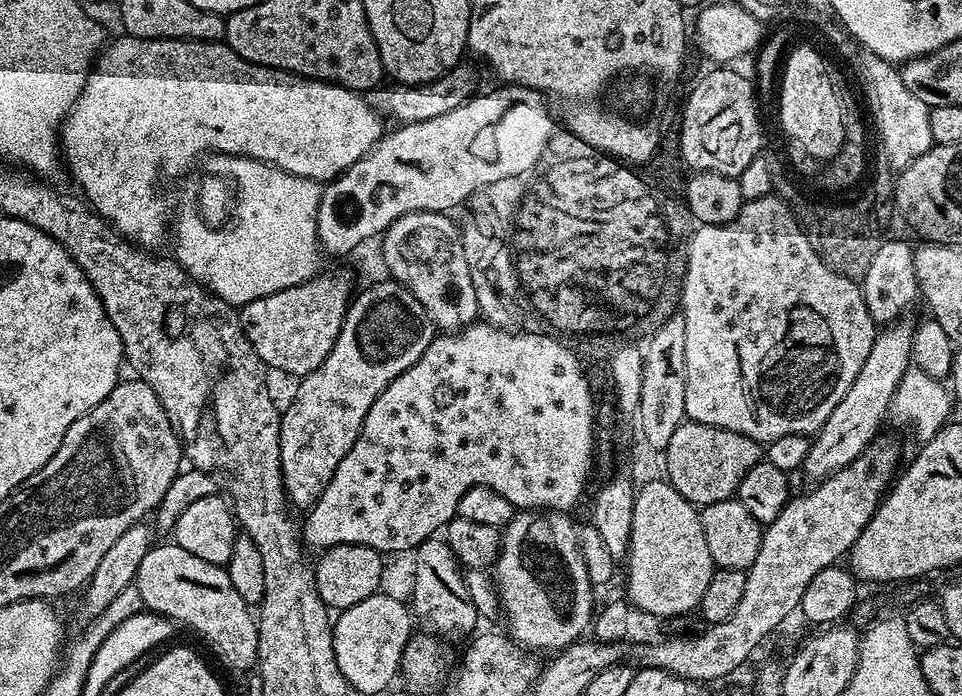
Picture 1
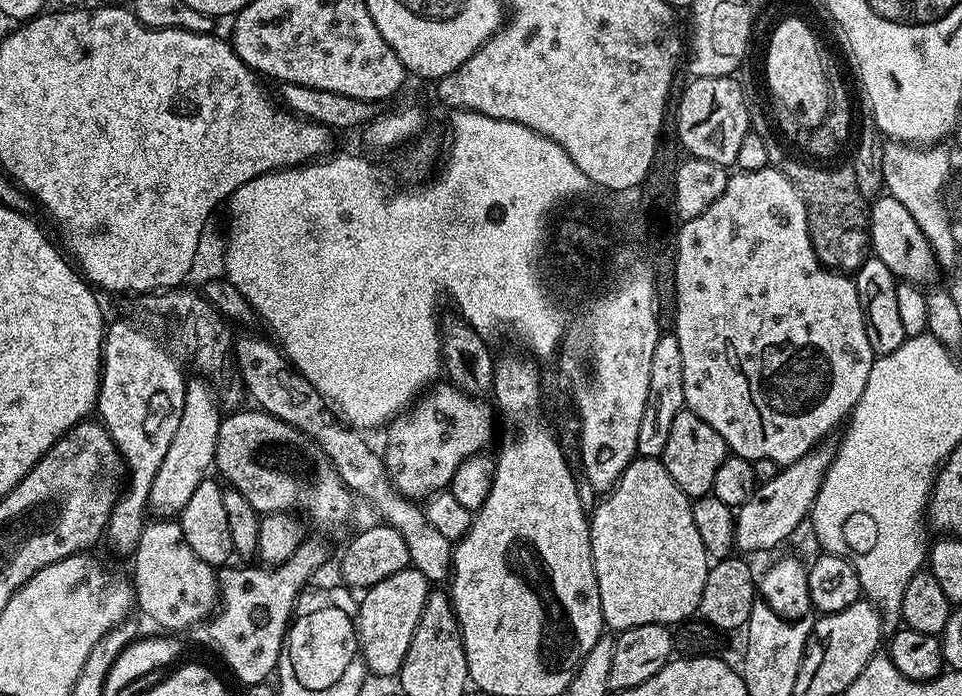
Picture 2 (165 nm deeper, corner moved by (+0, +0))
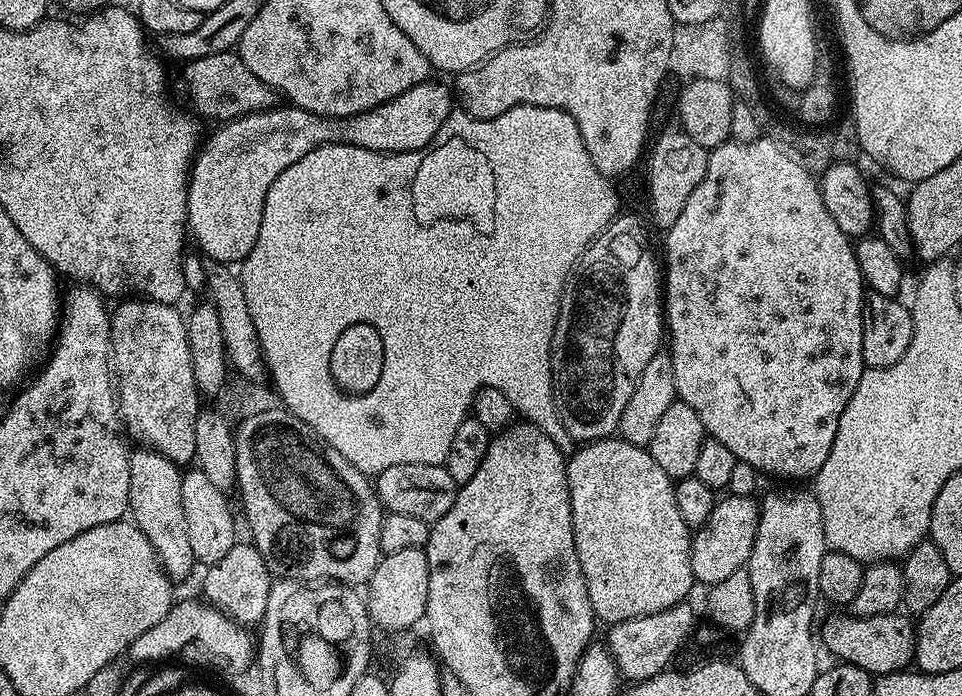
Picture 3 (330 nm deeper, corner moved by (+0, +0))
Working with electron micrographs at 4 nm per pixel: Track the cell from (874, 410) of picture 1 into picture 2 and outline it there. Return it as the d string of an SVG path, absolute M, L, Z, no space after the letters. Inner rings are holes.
M821 443L812 448L798 462L785 464L770 482L759 485L745 504L735 509L735 547L744 552L768 552L776 548L800 523L809 519L812 503L824 481L824 475L834 455L833 445Z

